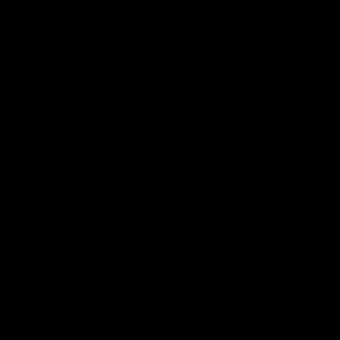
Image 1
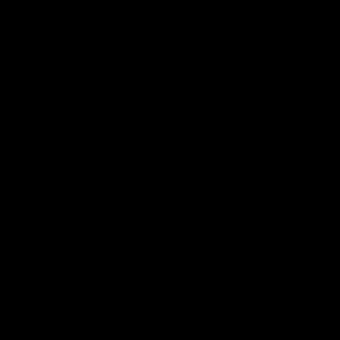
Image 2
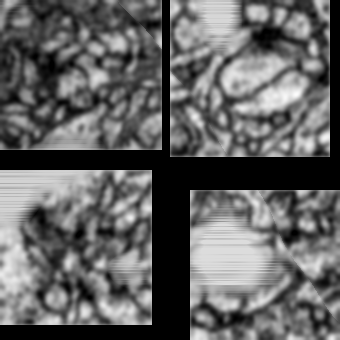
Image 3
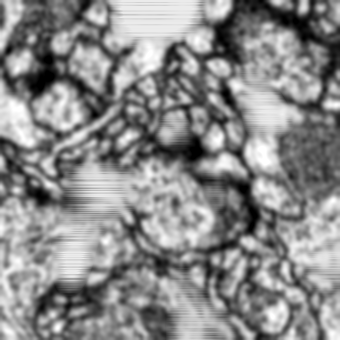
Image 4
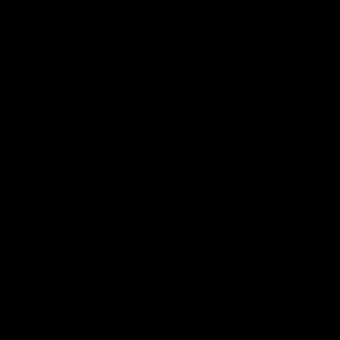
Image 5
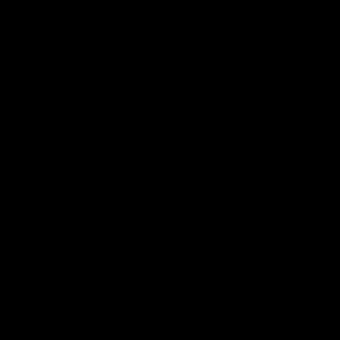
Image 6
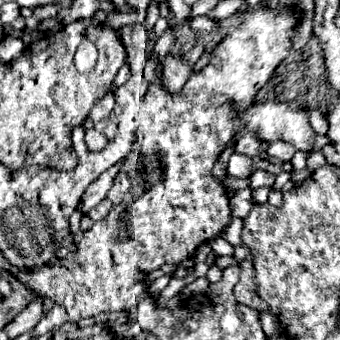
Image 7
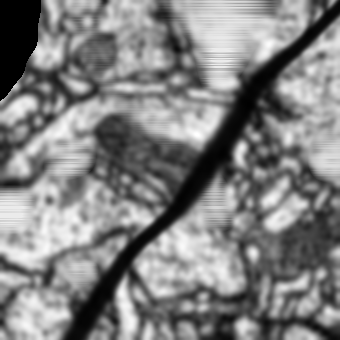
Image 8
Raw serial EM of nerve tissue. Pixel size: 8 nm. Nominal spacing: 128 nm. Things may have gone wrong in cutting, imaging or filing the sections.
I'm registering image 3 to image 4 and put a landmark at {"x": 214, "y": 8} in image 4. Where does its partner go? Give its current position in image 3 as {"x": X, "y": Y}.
{"x": 112, "y": 27}

